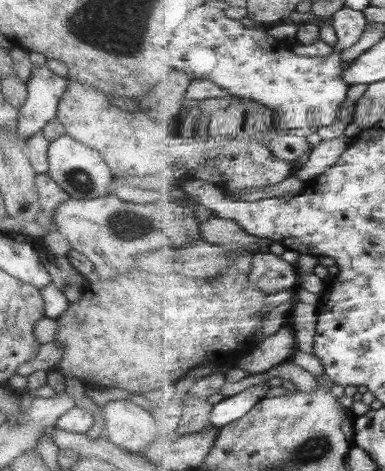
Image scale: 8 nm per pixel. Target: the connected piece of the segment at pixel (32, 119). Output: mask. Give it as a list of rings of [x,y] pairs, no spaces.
[[[38,65],[30,71],[26,81],[27,96],[17,109],[16,133],[30,137],[40,133],[47,121],[55,116],[62,93],[66,91],[66,78],[54,75],[47,65]]]

